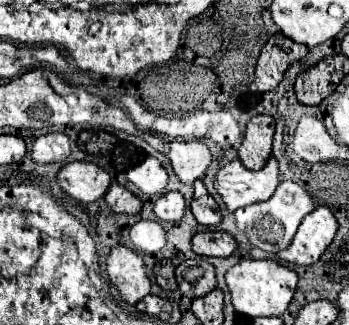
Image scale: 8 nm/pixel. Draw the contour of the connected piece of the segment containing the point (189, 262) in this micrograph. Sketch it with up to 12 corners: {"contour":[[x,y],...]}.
{"contour":[[204,257],[176,267],[186,297],[204,297],[216,289],[216,269]]}

